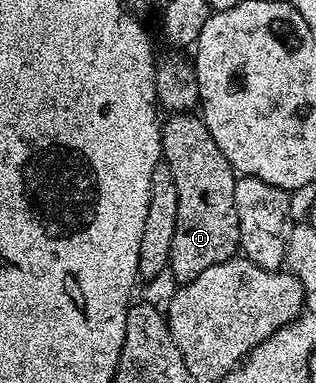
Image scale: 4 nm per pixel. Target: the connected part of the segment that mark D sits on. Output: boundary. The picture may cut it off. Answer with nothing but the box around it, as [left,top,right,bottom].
[160,113,240,285]

